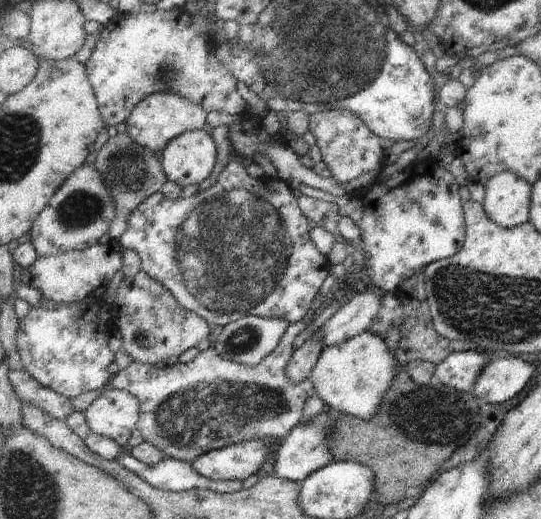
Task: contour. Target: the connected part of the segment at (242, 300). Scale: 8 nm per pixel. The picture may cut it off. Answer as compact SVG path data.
M236 158L229 163L221 173L217 185L213 185L207 191L198 191L195 195L190 197L179 197L179 199L169 199L162 191L155 193L148 197L131 213L127 218L127 228L119 242L126 248L135 249L139 253L142 261L142 270L153 276L153 279L164 284L166 288L174 296L177 301L181 303L185 309L193 311L200 315L205 321L213 325L216 330L220 330L229 323L239 321L245 316L261 316L274 317L285 319L287 323L296 324L301 319L311 314L311 311L316 306L317 295L319 289L323 287L325 279L331 273L329 267L330 260L317 249L316 244L310 238L310 231L312 230L313 222L305 215L305 212L300 208L298 198L293 195L293 191L289 184L284 180L274 180L265 176L253 179L247 173L247 163L240 158Z

